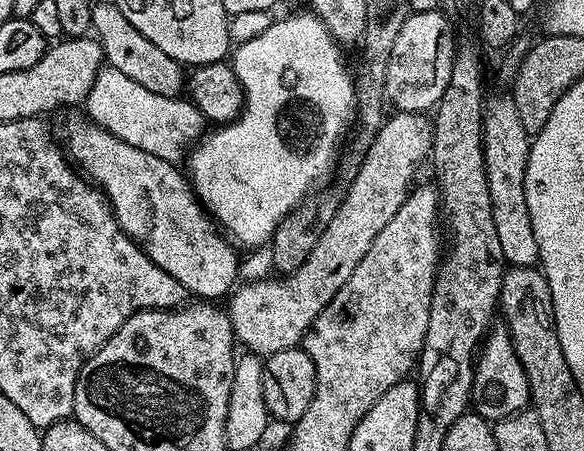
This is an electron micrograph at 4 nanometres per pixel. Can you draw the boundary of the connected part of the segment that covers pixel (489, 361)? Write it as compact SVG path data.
M495 325L487 332L475 361L475 376L471 386L470 406L474 414L488 421L498 421L516 415L530 404L531 390L525 377L525 369L521 369L521 361L513 349L511 334L506 326Z

